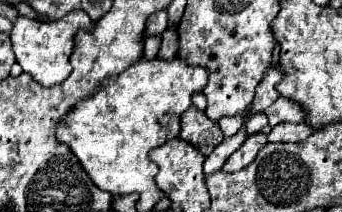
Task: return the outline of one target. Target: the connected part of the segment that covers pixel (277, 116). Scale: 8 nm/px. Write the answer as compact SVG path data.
M279 97L271 107L267 107L265 115L269 117L271 127L275 127L279 123L285 123L285 121L289 121L289 123L305 123L305 119L307 119L305 109L299 103L291 101L291 99L285 99L285 97Z

